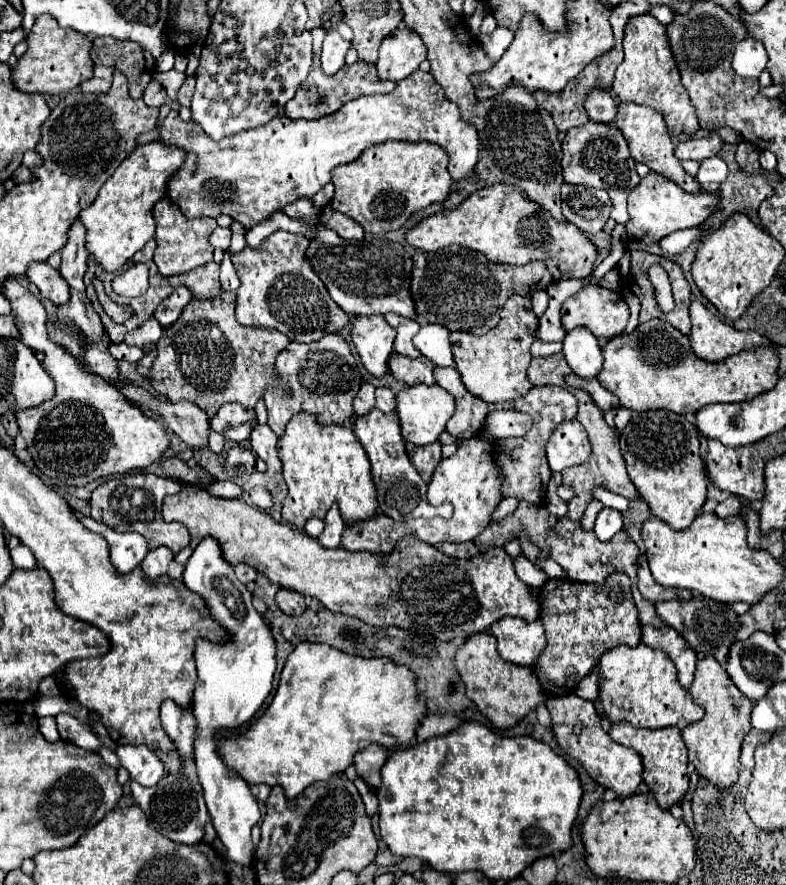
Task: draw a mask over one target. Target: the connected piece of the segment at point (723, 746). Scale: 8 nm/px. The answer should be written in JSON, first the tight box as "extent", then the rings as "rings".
{"extent":[682,658,752,788],"rings":[[[702,658],[696,664],[696,676],[690,686],[692,700],[704,708],[704,718],[688,724],[682,730],[684,744],[688,748],[688,760],[694,764],[696,772],[716,784],[718,788],[730,788],[738,780],[740,772],[740,746],[744,736],[752,730],[750,714],[752,700],[748,700],[728,678],[726,670],[712,658]]]}

